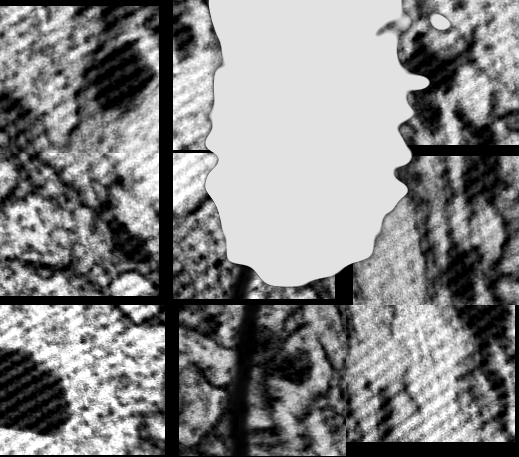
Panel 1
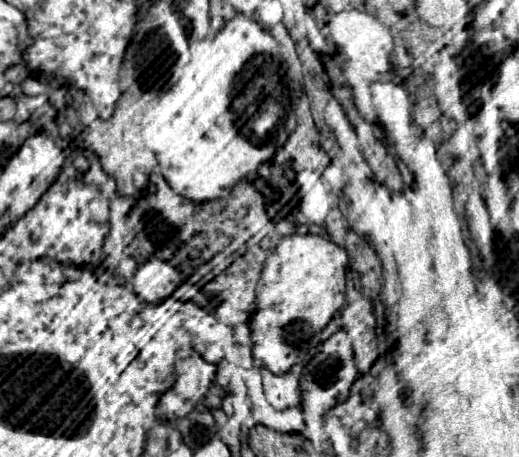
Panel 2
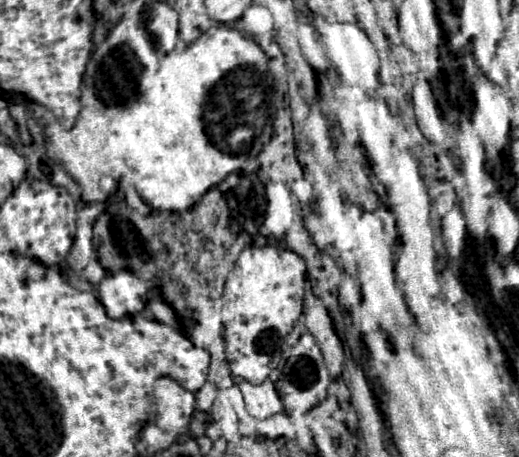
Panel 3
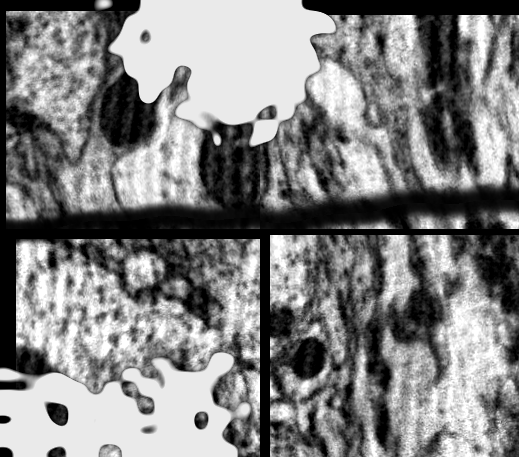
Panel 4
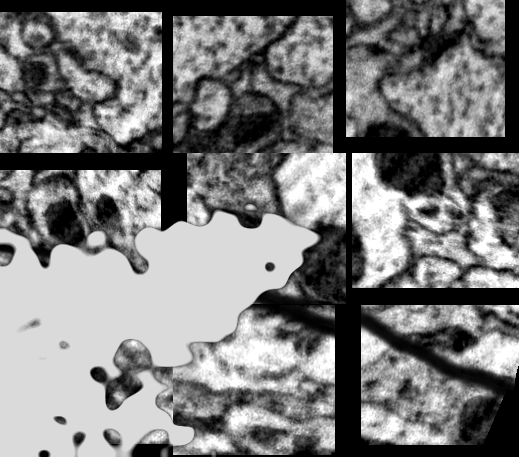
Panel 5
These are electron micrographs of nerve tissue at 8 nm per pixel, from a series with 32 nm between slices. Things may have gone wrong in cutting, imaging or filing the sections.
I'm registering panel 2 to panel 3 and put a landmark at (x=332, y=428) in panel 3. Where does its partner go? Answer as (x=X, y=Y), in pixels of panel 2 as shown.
(x=351, y=428)

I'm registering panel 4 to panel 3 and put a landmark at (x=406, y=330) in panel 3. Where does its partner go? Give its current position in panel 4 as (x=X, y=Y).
(x=418, y=316)

